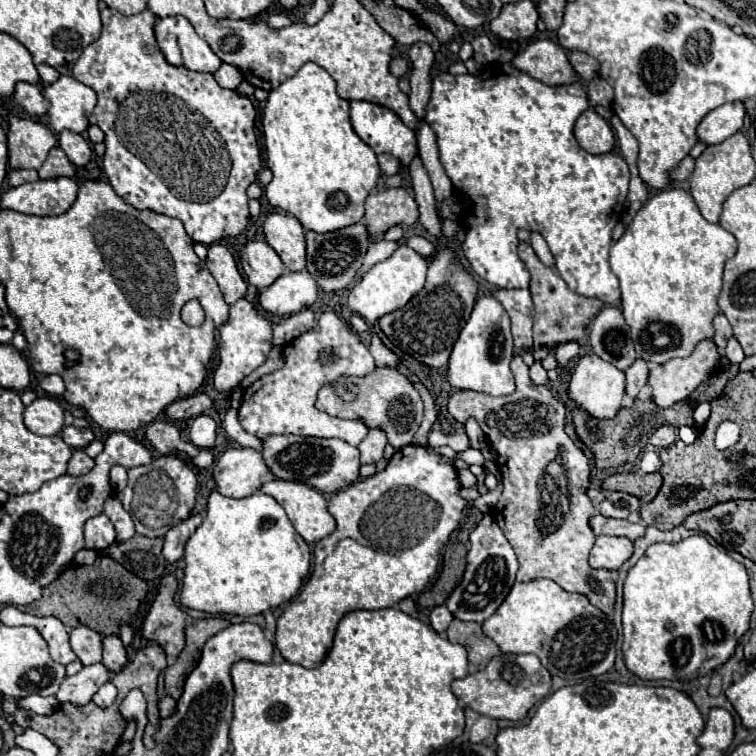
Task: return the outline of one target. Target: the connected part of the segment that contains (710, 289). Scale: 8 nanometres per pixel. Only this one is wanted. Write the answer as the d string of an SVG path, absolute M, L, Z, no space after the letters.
M661 190L655 196L651 196L647 204L643 204L633 222L627 226L625 234L611 246L609 258L611 270L619 278L623 292L623 316L631 328L631 338L641 358L655 364L663 364L671 358L689 356L701 340L713 338L715 329L711 322L719 312L717 298L721 292L723 266L735 252L735 236L719 224L707 222L687 190Z

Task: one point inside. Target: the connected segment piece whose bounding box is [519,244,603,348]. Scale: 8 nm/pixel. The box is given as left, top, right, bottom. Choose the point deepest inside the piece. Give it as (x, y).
(560, 316)

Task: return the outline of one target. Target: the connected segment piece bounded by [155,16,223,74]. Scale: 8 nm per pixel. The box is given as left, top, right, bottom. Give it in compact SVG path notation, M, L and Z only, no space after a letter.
M185 16L159 18L155 24L155 38L167 62L173 66L185 66L195 72L213 74L223 64L213 54L209 44L197 36L197 32Z

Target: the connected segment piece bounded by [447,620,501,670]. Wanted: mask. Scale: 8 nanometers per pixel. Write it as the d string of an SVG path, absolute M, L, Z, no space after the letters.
M453 620L447 628L447 640L453 644L461 644L469 652L469 662L477 670L483 670L491 658L501 654L499 646L483 634L481 624L477 622Z

